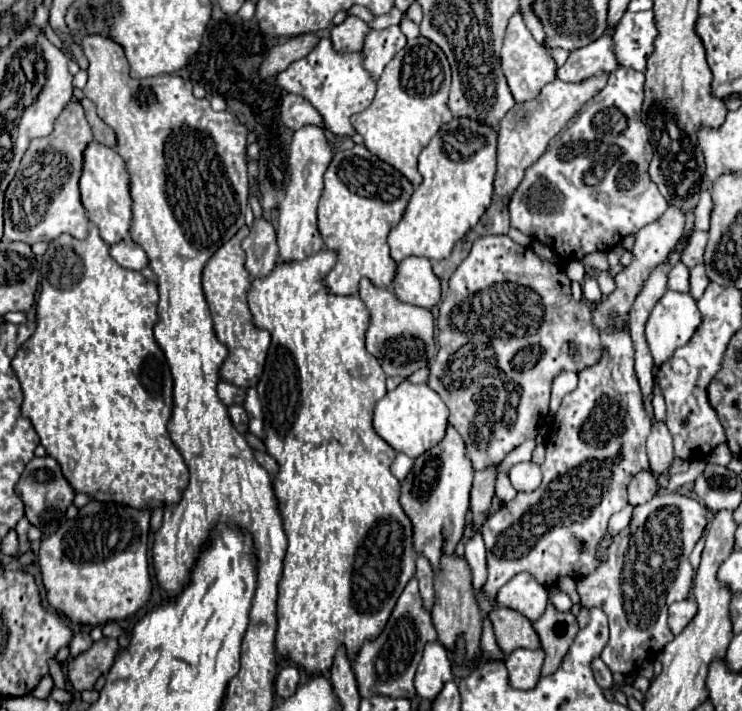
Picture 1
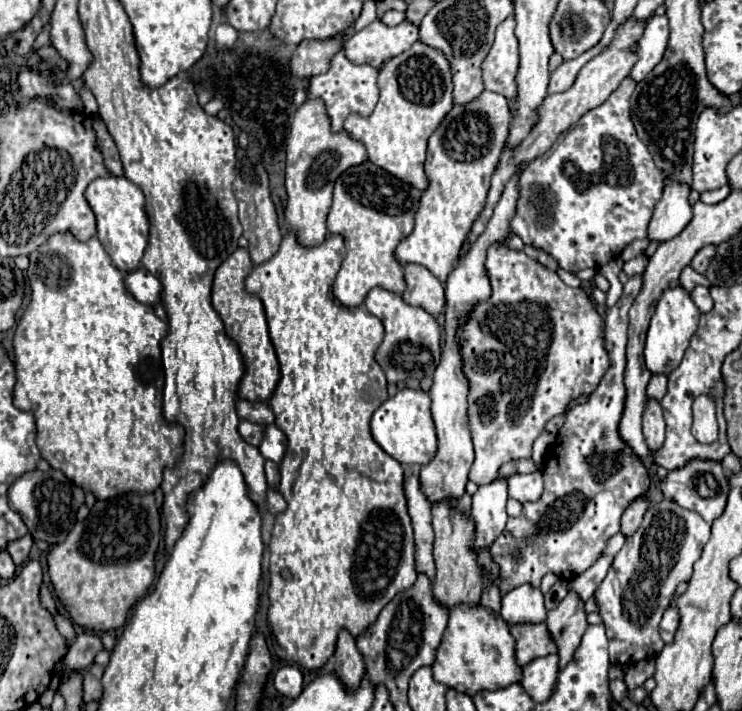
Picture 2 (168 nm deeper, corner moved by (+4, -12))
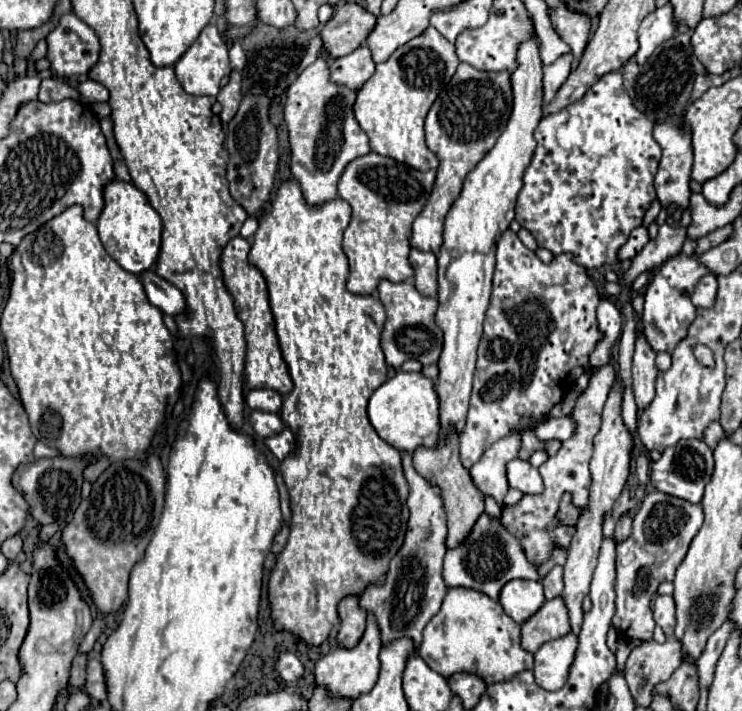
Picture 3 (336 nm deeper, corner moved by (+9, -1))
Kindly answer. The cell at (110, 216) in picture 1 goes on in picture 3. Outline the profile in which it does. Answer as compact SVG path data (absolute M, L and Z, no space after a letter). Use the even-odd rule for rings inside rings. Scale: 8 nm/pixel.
M113 179L103 187L105 207L97 219L97 229L105 251L125 269L131 273L141 273L155 265L159 247L161 247L161 217L151 207L147 195L137 189L133 183Z

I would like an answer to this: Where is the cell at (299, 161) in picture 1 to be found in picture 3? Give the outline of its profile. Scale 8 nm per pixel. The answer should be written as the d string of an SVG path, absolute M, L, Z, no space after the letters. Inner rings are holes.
M319 57L309 65L287 89L285 123L291 145L291 177L299 183L309 207L321 207L327 201L337 199L337 179L345 165L371 151L369 137L355 121L353 101L355 91L329 83L329 65L325 57Z

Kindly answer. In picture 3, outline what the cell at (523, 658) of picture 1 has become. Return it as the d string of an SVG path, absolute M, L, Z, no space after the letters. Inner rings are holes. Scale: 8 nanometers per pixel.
M573 633L541 645L539 651L533 655L535 657L533 675L537 685L541 685L547 691L561 689L567 681L575 649L577 649L577 637Z

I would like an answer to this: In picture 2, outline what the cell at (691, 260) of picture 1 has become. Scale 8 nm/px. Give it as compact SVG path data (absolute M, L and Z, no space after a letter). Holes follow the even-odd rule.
M704 246L704 248L698 250L698 254L692 258L690 266L692 266L696 272L704 272L704 270L710 266L710 260L714 260L714 252L716 252L716 246Z

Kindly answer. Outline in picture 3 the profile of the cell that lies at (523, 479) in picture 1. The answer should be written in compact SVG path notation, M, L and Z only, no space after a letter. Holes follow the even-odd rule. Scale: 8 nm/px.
M521 459L509 461L509 465L507 465L507 479L509 479L509 487L519 489L521 493L529 493L529 495L543 493L541 475L527 461L521 461Z

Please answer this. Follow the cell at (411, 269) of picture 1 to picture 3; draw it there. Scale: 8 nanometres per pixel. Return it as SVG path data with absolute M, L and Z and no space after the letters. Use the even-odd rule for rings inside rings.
M411 249L409 263L415 271L415 287L425 297L437 295L437 259L433 253Z

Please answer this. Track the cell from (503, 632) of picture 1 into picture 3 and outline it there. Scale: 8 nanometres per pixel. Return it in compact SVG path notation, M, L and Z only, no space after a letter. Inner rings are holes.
M555 597L553 601L545 601L535 615L521 623L521 647L529 653L535 653L543 643L559 639L569 631L565 603L561 597Z

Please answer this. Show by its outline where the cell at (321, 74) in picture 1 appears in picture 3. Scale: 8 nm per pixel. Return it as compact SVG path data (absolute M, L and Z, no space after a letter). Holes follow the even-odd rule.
M361 45L349 55L331 61L329 81L341 87L347 87L351 91L359 91L363 83L371 79L373 71L375 71L375 63L371 61L371 53L367 45Z

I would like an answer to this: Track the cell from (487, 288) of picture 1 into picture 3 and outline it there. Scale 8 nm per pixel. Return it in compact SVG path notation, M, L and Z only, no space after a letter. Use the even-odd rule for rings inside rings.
M511 229L501 235L497 241L497 265L491 303L485 313L483 335L477 349L471 407L467 425L461 433L461 463L465 469L473 467L499 439L507 437L527 421L549 413L549 409L563 399L565 389L571 389L579 375L587 375L591 371L589 357L597 343L603 339L595 313L599 301L601 297L585 273L585 267L571 261L569 255L557 255L547 265L533 251L529 251Z

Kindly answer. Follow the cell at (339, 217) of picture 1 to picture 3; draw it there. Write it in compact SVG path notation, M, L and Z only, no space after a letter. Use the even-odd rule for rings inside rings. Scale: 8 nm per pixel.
M373 151L353 159L345 167L337 189L339 197L353 209L349 227L345 229L343 237L343 251L349 261L347 289L351 293L373 295L381 279L389 279L395 283L413 279L413 269L407 259L411 249L411 225L425 207L433 181L433 169L423 173Z

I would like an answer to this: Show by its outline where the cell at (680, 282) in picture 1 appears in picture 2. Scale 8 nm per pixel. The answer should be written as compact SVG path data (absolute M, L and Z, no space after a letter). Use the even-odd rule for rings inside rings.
M686 266L686 268L682 270L682 274L680 274L680 286L684 286L688 292L692 292L698 284L712 288L710 280L706 280L706 276L704 276L704 274L694 272L694 268L692 268L692 266Z

